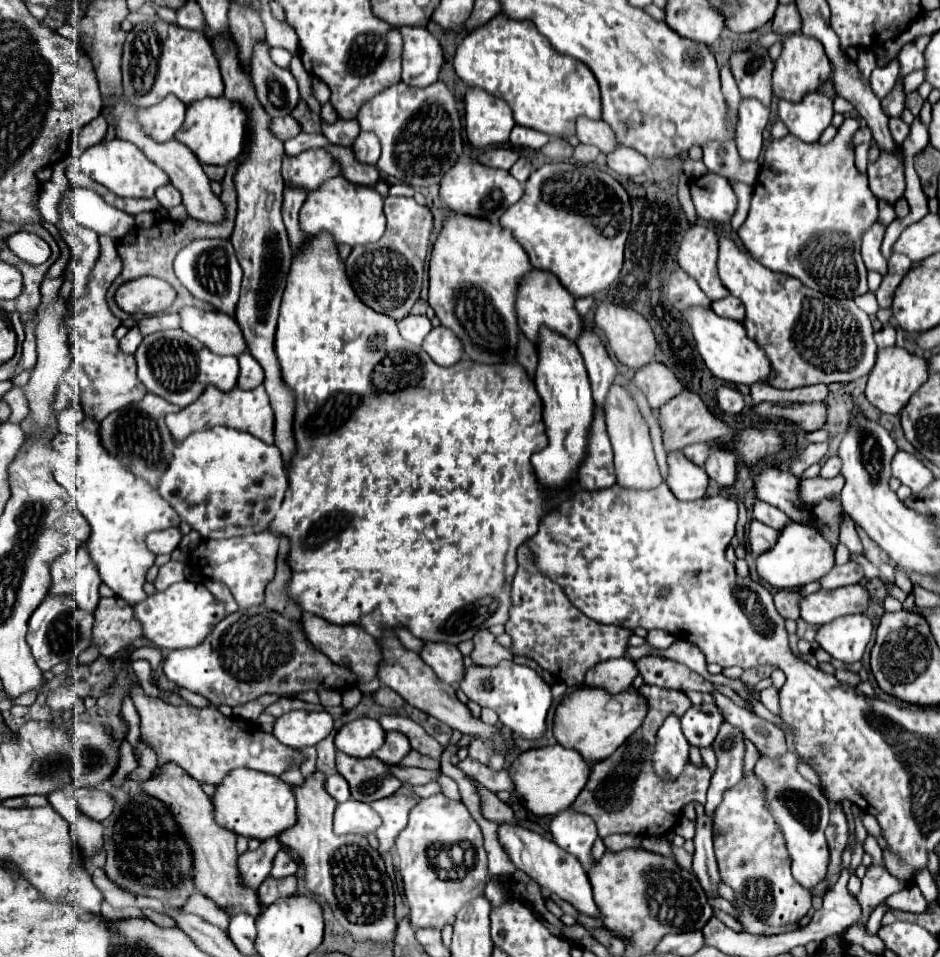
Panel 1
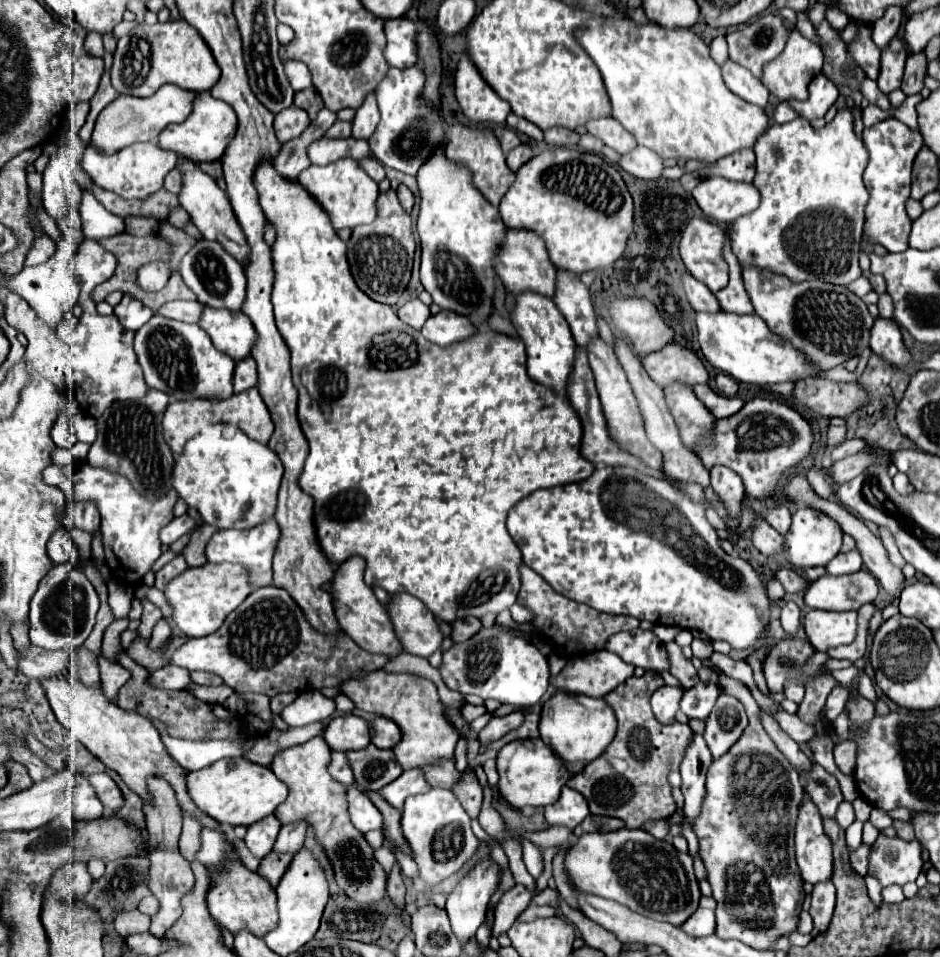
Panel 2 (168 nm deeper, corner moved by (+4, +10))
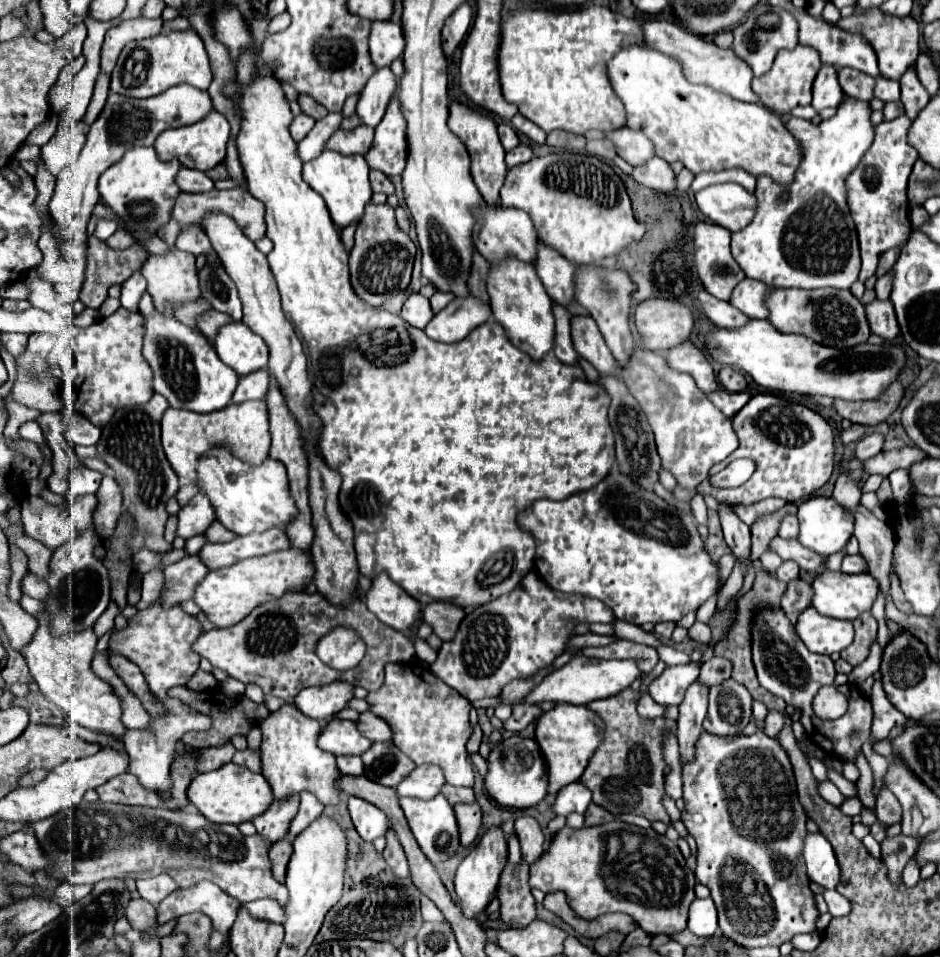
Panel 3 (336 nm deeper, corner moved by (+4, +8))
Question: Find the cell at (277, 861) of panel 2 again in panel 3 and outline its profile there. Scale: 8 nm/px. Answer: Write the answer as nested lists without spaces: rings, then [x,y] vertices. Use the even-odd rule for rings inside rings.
[[[278,840],[270,846],[270,864],[272,864],[272,876],[280,884],[284,884],[286,878],[286,864],[292,856],[292,842],[290,840]]]

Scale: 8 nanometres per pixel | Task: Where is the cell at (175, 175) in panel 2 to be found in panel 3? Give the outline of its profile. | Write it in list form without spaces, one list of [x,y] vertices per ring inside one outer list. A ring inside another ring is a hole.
[[[180,168],[178,176],[176,176],[176,184],[182,192],[208,192],[214,188],[214,182],[200,170],[192,170],[192,168]]]

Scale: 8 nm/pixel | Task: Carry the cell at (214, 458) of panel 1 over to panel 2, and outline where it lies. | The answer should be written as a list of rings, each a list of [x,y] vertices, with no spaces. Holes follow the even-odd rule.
[[[218,424],[202,430],[184,446],[176,458],[172,482],[178,496],[196,508],[206,524],[220,530],[246,530],[274,516],[282,474],[282,462],[268,446],[254,442],[236,426]]]

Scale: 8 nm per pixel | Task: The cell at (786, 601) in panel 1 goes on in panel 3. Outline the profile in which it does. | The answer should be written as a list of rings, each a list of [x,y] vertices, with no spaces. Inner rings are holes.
[[[788,560],[788,562],[784,562],[780,568],[778,568],[778,572],[776,572],[776,578],[778,580],[782,580],[782,582],[792,582],[792,580],[798,580],[798,564],[794,564],[792,560]]]

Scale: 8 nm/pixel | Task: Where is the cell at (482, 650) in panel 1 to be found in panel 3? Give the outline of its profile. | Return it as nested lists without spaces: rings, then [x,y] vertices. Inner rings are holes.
[[[430,602],[428,606],[424,606],[422,610],[422,618],[424,622],[428,622],[434,628],[434,634],[448,642],[454,640],[456,630],[460,626],[460,622],[464,620],[466,612],[454,604],[442,604],[442,602]]]

